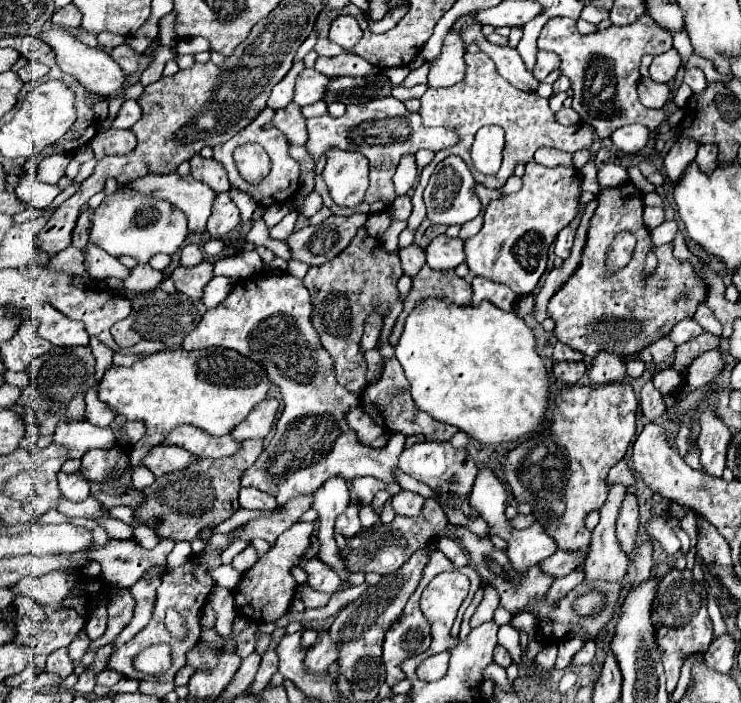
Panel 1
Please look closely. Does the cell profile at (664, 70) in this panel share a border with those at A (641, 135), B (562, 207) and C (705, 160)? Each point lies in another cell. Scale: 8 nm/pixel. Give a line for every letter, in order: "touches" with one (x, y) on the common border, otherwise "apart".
A: apart
B: apart
C: apart

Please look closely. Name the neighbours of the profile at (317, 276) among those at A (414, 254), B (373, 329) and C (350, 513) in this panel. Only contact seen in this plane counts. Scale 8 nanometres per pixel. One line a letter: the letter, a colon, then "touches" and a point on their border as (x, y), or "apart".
A: touches (400, 261)
B: touches (362, 333)
C: apart

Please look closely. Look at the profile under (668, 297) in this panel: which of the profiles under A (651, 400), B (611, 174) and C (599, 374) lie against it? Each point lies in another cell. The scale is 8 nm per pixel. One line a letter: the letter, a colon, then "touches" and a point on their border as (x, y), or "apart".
A: apart
B: touches (615, 186)
C: touches (610, 353)

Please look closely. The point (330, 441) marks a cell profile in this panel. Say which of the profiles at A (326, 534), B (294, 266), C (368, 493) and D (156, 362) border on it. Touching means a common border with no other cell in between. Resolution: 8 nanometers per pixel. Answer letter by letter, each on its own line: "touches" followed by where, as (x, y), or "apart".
A: touches (329, 477)
B: touches (294, 276)
C: touches (375, 478)
D: touches (237, 352)

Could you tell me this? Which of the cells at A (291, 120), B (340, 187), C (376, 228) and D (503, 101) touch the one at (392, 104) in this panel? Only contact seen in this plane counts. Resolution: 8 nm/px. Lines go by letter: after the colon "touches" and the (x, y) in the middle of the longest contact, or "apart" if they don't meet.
A: touches (306, 132)
B: touches (327, 184)
C: touches (376, 212)
D: touches (442, 127)

